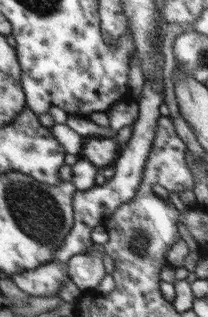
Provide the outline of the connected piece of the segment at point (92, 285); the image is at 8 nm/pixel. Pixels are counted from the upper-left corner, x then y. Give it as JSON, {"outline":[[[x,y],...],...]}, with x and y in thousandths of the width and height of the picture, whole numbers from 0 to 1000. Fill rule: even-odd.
{"outline":[[[452,779],[423,798],[346,808],[317,836],[341,883],[423,927],[452,924],[514,864],[490,830],[490,798]]]}

